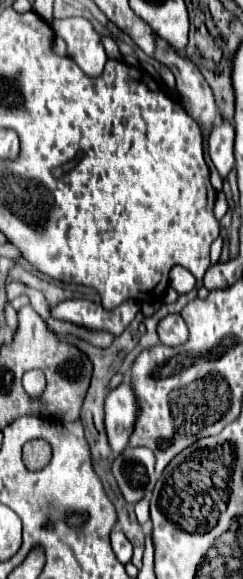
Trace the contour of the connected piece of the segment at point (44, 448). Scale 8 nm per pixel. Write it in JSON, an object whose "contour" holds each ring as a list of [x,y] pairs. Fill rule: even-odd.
{"contour":[[[44,439],[31,440],[23,446],[23,462],[29,470],[41,470],[52,457],[52,447]]]}

